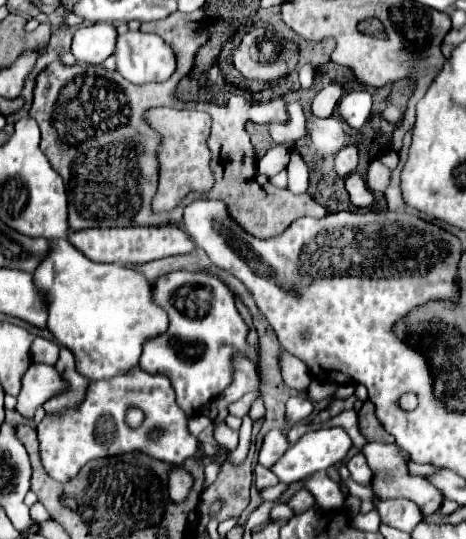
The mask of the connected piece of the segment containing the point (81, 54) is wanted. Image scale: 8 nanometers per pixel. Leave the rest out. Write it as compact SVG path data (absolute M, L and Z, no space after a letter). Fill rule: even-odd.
M109 22L81 26L73 36L71 52L81 64L101 64L113 54L115 38L115 26Z

